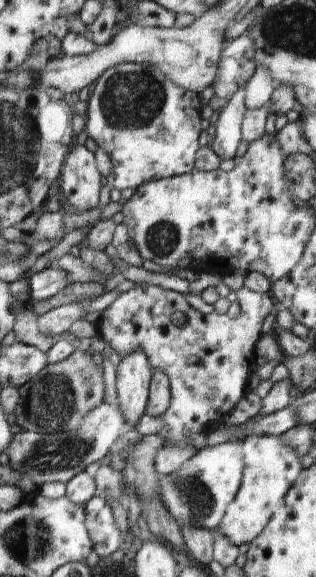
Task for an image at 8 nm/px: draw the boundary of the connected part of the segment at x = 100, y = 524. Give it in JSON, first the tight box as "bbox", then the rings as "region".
{"bbox":[84,497,124,559],"region":[[[93,497],[84,505],[85,526],[88,530],[93,549],[101,559],[116,553],[118,545],[124,543],[122,536],[115,526],[113,511],[106,498]]]}

